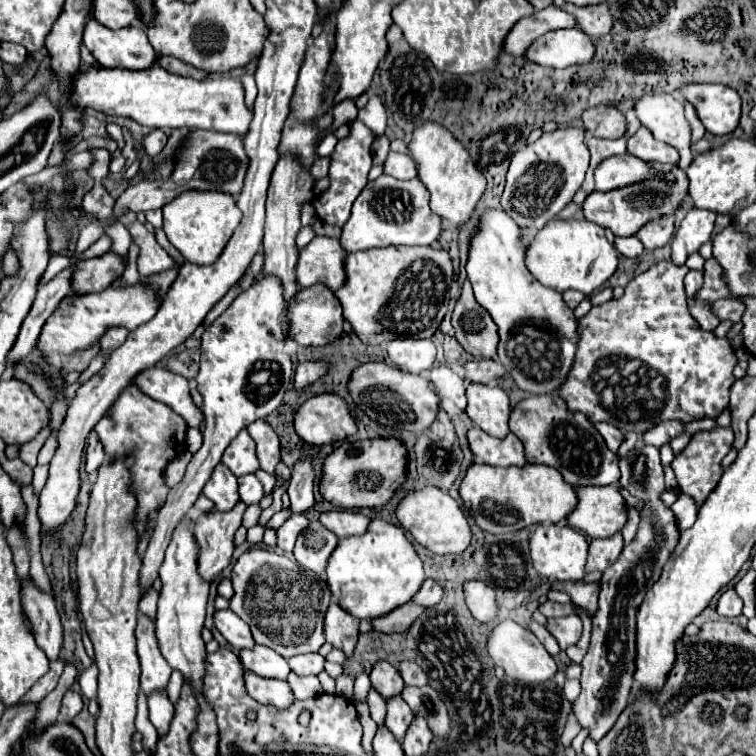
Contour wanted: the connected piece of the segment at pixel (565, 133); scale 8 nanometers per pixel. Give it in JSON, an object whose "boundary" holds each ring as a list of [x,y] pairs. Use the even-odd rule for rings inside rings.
{"boundary":[[[556,128],[554,132],[544,132],[534,144],[524,146],[512,156],[506,188],[502,194],[502,210],[520,226],[530,232],[538,232],[548,220],[556,218],[558,212],[574,198],[574,192],[584,182],[584,174],[590,166],[590,152],[584,142],[584,128]]]}

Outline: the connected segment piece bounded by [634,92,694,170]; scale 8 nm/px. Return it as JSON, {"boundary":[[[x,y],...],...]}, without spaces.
{"boundary":[[[646,94],[636,100],[634,112],[644,128],[648,128],[656,140],[662,140],[680,150],[678,168],[686,170],[694,160],[690,150],[690,126],[684,118],[684,104],[672,94]]]}

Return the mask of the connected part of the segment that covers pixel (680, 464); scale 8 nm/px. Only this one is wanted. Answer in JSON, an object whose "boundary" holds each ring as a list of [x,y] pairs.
{"boundary":[[[716,426],[714,430],[704,430],[704,432],[696,432],[692,436],[692,440],[688,442],[686,450],[682,454],[678,454],[672,462],[672,470],[678,478],[678,486],[680,486],[680,492],[692,496],[698,504],[702,504],[708,494],[716,488],[720,476],[722,476],[722,466],[720,462],[724,460],[724,456],[730,452],[730,442],[734,440],[734,432],[730,428],[720,428]]]}

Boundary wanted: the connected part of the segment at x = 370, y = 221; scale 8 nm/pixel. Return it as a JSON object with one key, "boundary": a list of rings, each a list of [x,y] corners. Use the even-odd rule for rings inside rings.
{"boundary":[[[382,174],[374,182],[368,182],[366,188],[356,198],[348,222],[342,226],[342,236],[340,236],[342,248],[346,252],[358,252],[358,250],[368,250],[368,248],[378,248],[378,246],[402,246],[402,244],[430,246],[440,236],[442,228],[440,228],[440,218],[428,206],[428,196],[430,196],[428,190],[422,186],[422,182],[418,178],[402,182],[392,176]]]}

